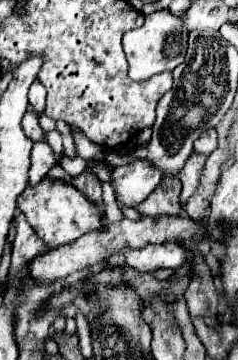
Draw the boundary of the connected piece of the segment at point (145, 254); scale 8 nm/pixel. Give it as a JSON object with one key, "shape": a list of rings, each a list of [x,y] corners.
{"shape":[[[164,242],[164,244],[150,244],[140,250],[122,250],[126,266],[138,270],[142,274],[154,272],[158,268],[178,268],[184,264],[184,246],[178,242]]]}

